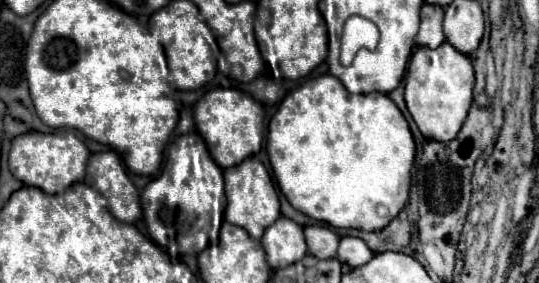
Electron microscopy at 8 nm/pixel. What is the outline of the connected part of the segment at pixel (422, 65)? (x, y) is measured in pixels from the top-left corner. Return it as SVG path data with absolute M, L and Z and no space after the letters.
M448 42L440 44L434 50L418 48L408 64L406 92L404 92L406 106L418 130L426 138L438 142L448 142L456 138L472 104L472 86L474 86L474 70L466 54L460 54Z

